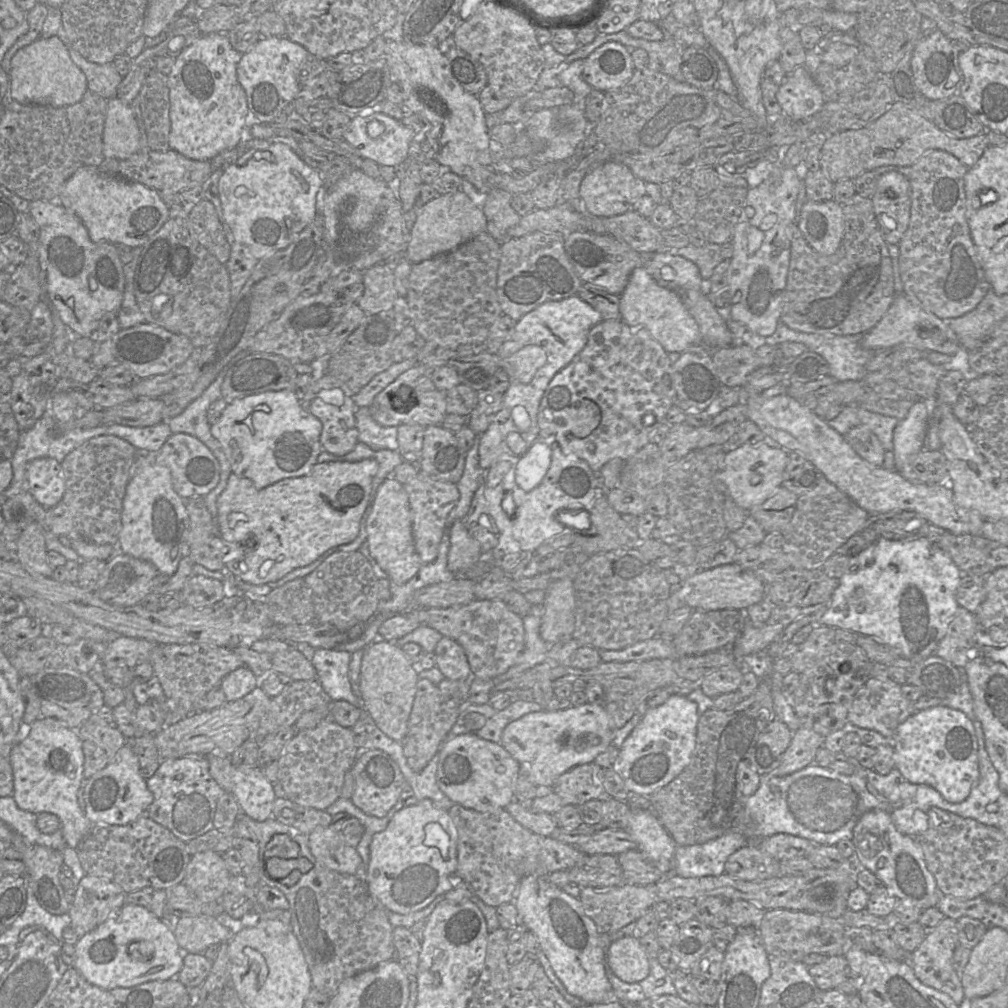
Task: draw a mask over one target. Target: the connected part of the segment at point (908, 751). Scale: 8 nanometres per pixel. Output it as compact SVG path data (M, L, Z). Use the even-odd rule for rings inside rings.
M934 706L916 711L892 739L894 765L913 784L927 784L950 803L964 801L980 776L978 741L972 721L960 710Z

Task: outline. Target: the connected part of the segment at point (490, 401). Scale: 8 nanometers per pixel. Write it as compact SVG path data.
M495 390L478 393L478 403L468 418L468 426L481 436L502 409L503 395Z

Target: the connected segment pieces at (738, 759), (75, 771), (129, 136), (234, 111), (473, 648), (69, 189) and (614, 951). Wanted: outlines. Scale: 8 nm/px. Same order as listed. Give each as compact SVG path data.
M761 679L756 691L733 708L711 708L700 716L696 746L690 763L673 781L649 796L655 815L677 845L703 844L735 832L735 824L744 811L747 799L741 791L742 772L750 765L760 734L775 719L775 706L768 679Z
M39 717L30 726L28 735L13 746L9 762L13 770L13 798L25 811L55 814L61 822L66 847L78 848L92 827L77 799L83 780L84 753L77 730L56 718Z
M117 97L108 99L102 135L104 158L129 158L140 150L139 139L139 128L132 107Z
M226 33L201 35L176 58L168 76L170 101L169 147L193 160L210 161L224 150L235 148L241 142L241 132L248 116L247 97L237 79L237 64L242 54L231 45Z
M475 599L466 605L425 609L426 625L463 647L473 678L488 680L505 673L524 650L523 617L512 612L502 600Z
M93 166L75 171L63 185L59 198L57 203L82 221L94 243L122 243L131 248L142 246L169 217L170 206L157 190L136 181L103 174Z
M625 936L610 943L606 963L626 983L639 983L650 974L650 963L643 946L635 936Z

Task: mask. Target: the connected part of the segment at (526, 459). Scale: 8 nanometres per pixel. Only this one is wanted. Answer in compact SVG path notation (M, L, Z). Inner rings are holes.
M535 441L529 450L519 457L516 464L515 480L524 491L531 491L543 480L551 464L551 448Z

